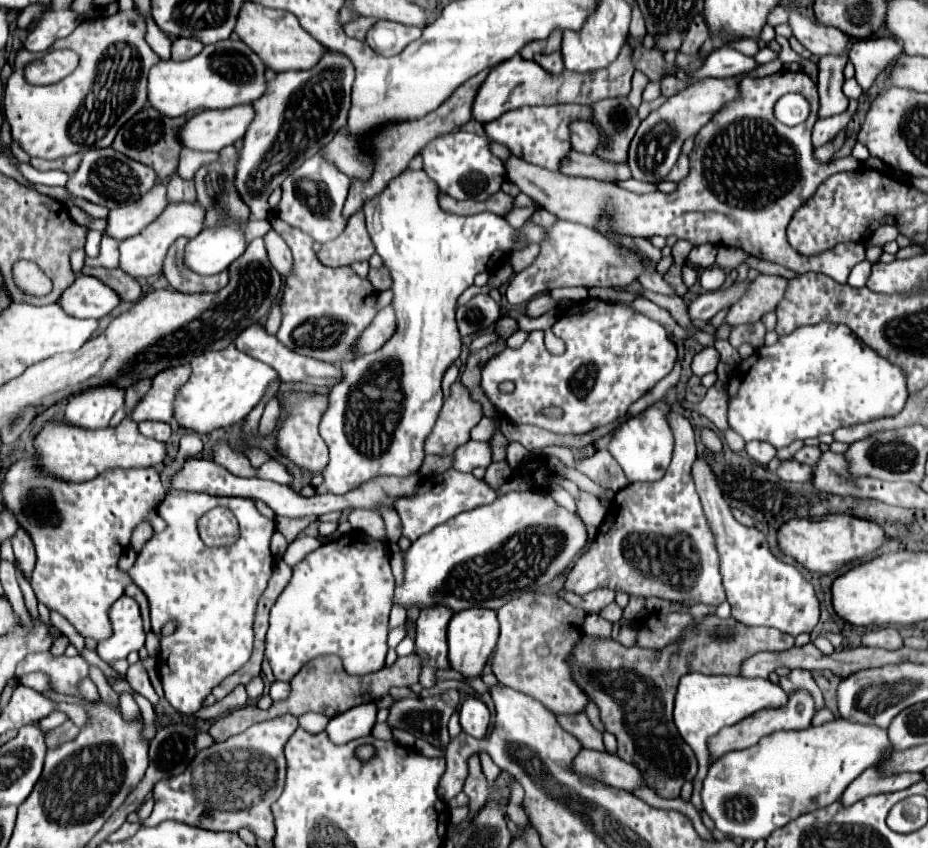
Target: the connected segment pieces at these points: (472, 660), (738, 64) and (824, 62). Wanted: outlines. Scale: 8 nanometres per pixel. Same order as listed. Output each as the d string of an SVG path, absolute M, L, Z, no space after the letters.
M469 608L463 612L457 612L451 622L449 622L449 630L447 630L447 640L449 640L449 668L457 670L463 678L471 680L477 678L485 664L489 662L489 656L495 650L499 638L499 622L497 622L497 614L493 610L481 610L481 608Z
M723 46L719 50L715 50L703 64L703 68L699 68L697 72L691 72L695 78L727 78L727 76L739 76L739 74L749 74L755 68L759 68L759 64L755 62L755 58L749 58L737 50L731 50L729 46Z
M847 52L841 56L823 56L817 62L819 68L819 112L817 118L829 118L847 110L849 100L841 92L843 84L843 68L847 64Z

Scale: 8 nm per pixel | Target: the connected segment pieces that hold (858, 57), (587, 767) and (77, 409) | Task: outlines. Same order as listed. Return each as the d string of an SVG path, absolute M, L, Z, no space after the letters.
M865 38L857 40L849 52L849 60L855 68L855 79L864 92L867 92L877 76L897 60L903 52L895 38Z
M583 750L575 760L575 768L577 768L577 774L581 776L599 778L601 782L625 792L633 792L635 788L647 786L641 770L635 768L633 764L619 760L615 754Z
M117 384L93 386L67 398L65 422L83 428L107 428L117 408L123 408L125 390Z

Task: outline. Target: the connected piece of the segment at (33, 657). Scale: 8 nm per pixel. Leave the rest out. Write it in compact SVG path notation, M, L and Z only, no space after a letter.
M39 652L39 654L29 654L15 670L17 678L21 678L29 672L45 672L51 678L55 692L79 696L77 682L89 676L89 666L81 656L53 658L49 652L47 654Z

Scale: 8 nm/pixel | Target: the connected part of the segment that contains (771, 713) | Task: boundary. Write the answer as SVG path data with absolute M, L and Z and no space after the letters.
M795 692L789 696L789 702L787 706L783 708L777 708L777 710L761 710L745 720L741 720L739 724L733 724L731 728L723 728L719 730L719 734L715 734L713 738L707 740L707 746L709 746L709 764L717 762L721 756L725 756L727 752L733 752L733 750L745 750L749 746L755 746L759 742L759 738L767 736L767 734L773 734L777 730L801 730L801 728L809 728L811 726L811 718L815 714L815 704L813 704L813 698L807 694L807 692Z

